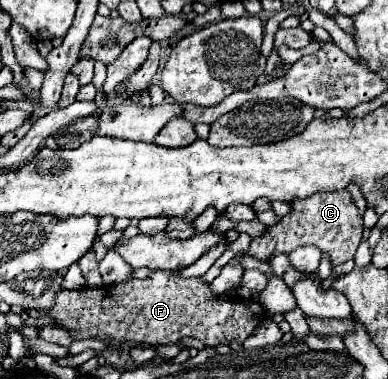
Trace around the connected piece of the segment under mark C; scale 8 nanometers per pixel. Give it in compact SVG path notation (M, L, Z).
M347 190L337 192L317 192L309 198L293 200L291 212L283 216L277 224L269 226L261 236L251 238L249 248L243 252L245 256L253 256L261 262L269 262L279 254L291 254L299 246L317 246L323 254L329 256L331 266L339 266L347 260L353 260L355 250L361 242L363 216L355 206L351 194Z

